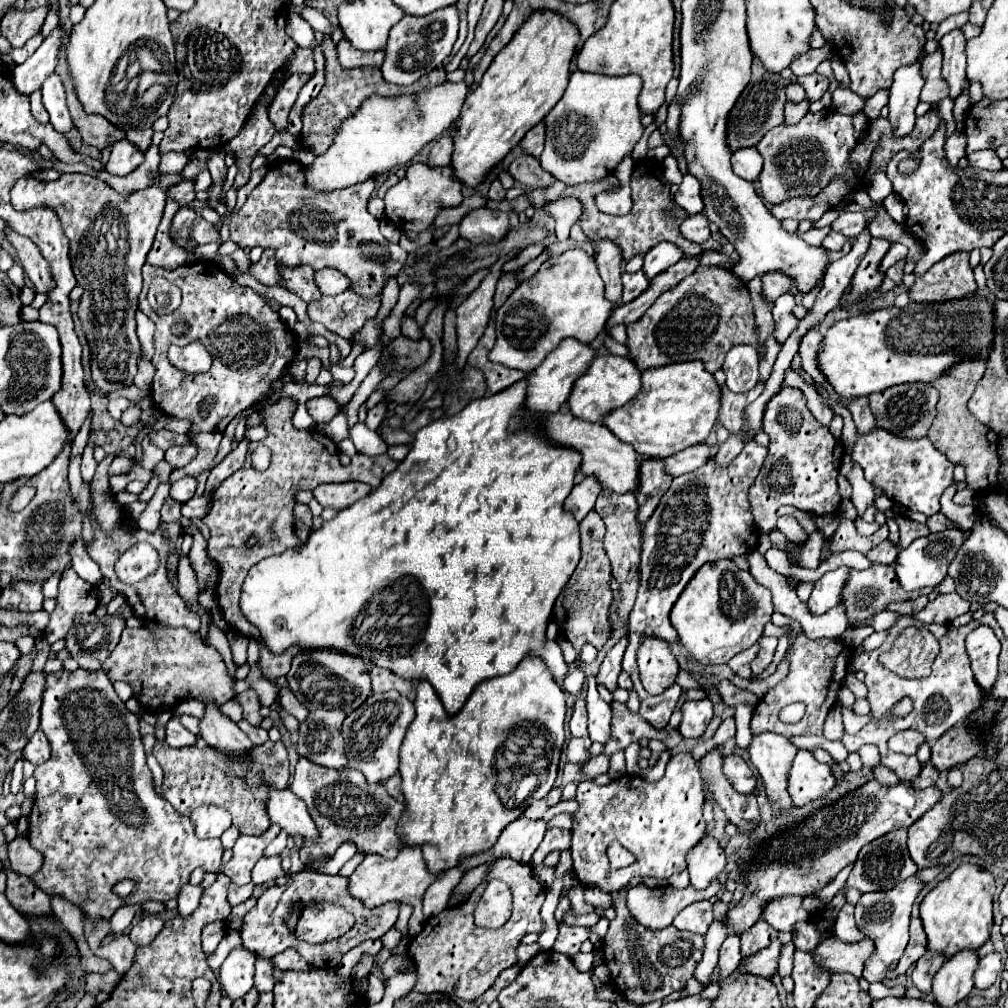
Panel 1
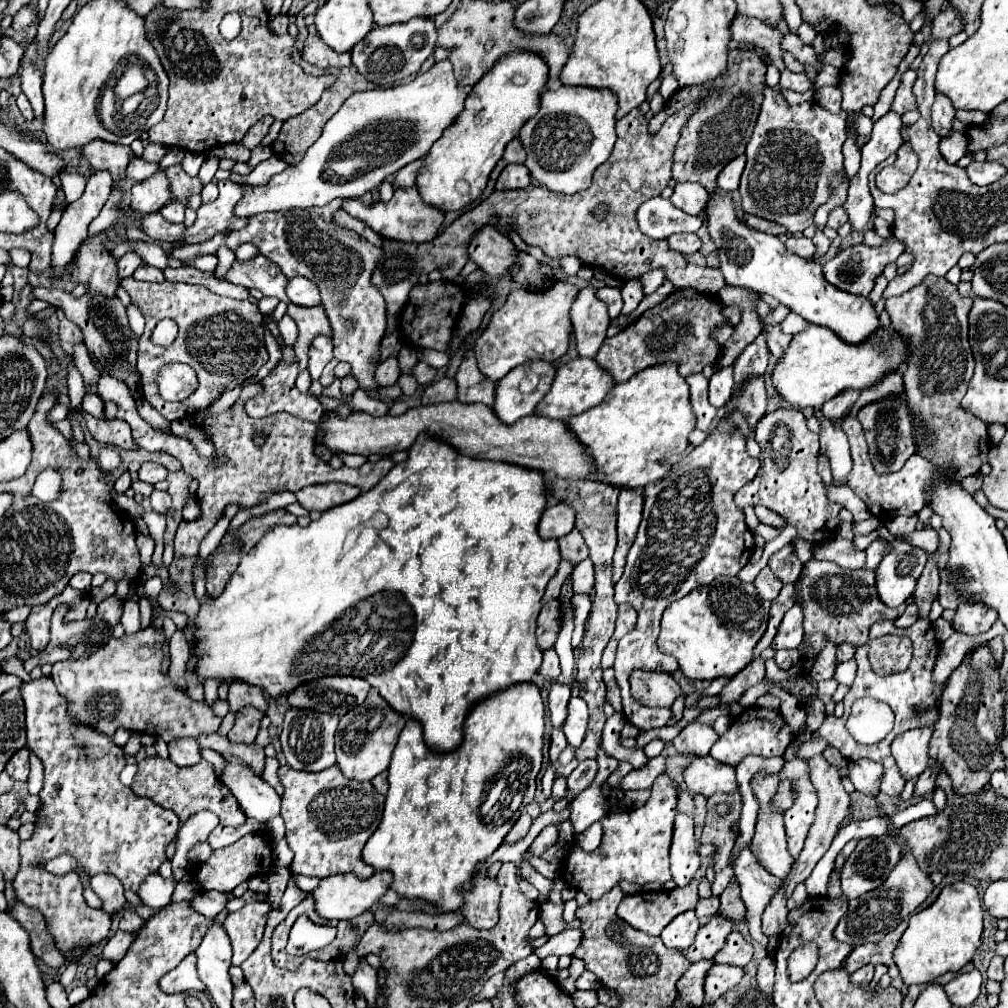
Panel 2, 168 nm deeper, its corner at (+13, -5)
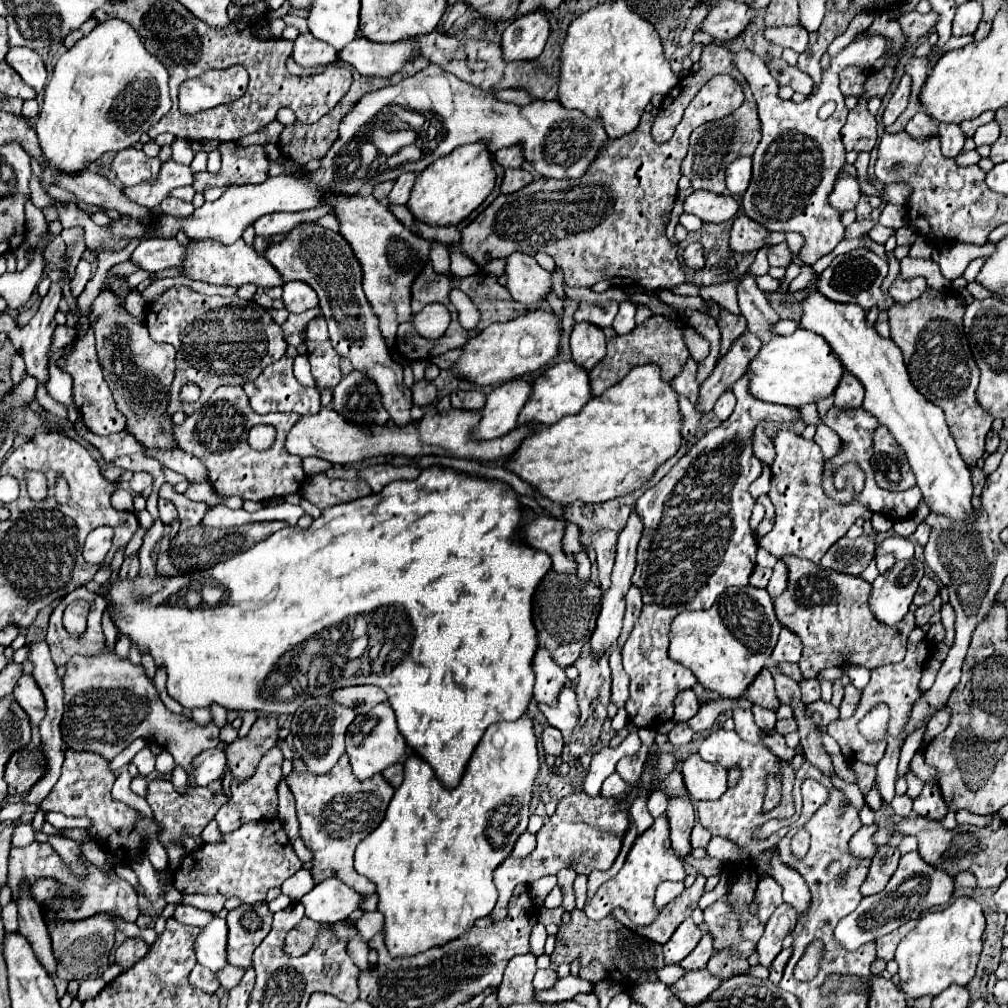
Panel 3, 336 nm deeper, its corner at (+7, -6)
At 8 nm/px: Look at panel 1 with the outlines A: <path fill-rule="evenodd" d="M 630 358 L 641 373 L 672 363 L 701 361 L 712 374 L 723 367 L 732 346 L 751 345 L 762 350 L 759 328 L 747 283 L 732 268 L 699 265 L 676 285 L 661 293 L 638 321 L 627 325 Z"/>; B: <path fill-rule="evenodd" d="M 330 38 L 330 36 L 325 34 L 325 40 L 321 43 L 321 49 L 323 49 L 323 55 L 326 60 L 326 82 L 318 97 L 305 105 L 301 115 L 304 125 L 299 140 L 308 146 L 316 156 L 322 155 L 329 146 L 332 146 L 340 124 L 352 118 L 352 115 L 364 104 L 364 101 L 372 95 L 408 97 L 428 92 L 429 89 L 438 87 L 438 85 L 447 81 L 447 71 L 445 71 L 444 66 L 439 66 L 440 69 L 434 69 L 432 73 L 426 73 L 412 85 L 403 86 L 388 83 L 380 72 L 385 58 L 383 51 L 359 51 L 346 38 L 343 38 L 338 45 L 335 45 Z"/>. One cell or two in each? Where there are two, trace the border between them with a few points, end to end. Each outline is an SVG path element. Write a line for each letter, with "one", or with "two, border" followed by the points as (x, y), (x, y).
A: one
B: two, border (337, 45), (335, 47), (337, 60), (345, 68), (376, 67), (379, 70)

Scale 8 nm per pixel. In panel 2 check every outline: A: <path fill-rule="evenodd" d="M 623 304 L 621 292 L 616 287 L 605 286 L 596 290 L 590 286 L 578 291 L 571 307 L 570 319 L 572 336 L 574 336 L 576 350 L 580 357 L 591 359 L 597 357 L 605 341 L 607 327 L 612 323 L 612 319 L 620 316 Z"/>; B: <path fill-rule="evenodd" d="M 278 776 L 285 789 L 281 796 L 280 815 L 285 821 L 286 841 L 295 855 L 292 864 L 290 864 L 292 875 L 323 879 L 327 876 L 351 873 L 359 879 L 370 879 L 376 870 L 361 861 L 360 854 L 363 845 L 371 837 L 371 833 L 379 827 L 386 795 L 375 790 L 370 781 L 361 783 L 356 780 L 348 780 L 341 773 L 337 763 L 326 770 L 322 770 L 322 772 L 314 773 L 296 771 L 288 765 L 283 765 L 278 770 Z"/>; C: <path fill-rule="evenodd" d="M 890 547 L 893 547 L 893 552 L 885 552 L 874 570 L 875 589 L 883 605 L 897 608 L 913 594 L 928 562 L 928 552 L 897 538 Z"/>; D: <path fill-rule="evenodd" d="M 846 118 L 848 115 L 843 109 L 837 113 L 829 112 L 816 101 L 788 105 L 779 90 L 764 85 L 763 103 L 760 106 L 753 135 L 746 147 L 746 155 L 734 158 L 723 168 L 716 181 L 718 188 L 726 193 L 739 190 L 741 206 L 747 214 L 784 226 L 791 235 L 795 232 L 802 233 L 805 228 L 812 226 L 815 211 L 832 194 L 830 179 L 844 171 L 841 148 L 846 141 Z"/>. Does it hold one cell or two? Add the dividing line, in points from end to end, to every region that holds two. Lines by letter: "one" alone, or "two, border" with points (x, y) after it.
A: two, border (596, 290), (594, 295), (606, 306), (607, 315), (611, 319)
B: one
C: one
D: two, border (746, 155), (742, 172), (738, 189)

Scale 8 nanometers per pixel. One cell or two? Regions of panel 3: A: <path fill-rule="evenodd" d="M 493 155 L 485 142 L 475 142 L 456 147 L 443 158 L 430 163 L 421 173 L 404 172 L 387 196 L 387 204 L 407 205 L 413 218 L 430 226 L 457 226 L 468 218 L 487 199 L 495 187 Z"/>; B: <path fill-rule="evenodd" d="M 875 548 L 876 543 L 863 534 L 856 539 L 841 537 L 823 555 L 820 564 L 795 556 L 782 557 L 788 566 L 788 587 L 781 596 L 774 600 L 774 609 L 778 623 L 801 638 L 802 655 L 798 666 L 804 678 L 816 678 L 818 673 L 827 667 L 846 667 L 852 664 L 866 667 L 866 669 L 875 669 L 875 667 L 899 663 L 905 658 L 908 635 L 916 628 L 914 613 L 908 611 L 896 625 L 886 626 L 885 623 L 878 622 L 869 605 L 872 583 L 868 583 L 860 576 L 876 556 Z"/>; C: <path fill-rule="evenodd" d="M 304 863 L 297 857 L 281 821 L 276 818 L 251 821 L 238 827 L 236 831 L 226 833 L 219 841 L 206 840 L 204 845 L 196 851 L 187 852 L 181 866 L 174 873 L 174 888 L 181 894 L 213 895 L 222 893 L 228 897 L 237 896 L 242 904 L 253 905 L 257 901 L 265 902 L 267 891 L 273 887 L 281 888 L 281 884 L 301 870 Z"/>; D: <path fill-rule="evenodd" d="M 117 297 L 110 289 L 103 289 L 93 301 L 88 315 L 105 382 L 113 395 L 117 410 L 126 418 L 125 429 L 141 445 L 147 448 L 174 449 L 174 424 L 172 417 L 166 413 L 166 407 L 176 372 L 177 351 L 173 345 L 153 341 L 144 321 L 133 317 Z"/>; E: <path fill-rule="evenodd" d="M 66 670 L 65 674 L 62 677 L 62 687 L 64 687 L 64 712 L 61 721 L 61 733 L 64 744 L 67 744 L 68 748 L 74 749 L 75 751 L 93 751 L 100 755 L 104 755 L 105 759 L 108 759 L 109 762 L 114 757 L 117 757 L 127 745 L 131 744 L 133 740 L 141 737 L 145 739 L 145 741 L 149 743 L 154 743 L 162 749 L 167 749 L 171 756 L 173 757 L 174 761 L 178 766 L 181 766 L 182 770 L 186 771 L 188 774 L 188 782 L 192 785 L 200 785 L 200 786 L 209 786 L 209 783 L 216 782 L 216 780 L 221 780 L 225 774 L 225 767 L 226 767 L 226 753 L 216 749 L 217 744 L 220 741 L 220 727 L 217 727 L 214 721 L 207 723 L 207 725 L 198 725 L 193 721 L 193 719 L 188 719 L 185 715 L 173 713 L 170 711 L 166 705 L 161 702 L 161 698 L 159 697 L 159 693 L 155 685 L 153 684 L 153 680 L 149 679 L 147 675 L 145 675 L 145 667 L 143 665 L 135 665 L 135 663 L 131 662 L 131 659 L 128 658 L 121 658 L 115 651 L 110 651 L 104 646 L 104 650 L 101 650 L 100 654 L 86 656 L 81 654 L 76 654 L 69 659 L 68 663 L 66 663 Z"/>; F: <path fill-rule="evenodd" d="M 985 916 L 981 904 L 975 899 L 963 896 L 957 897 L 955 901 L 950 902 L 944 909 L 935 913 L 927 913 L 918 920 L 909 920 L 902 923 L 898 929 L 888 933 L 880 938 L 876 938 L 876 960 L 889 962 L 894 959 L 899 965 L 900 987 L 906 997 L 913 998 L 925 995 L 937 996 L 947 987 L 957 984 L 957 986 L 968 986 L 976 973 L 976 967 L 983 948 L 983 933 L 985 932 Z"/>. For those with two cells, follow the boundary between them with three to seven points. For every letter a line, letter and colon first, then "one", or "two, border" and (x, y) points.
A: two, border (417, 174), (411, 189), (406, 204)
B: two, border (819, 566), (839, 572), (859, 576)
C: one
D: one
E: two, border (215, 748), (202, 750), (191, 761), (190, 774), (195, 783)
F: two, border (917, 921), (896, 946), (894, 958)

